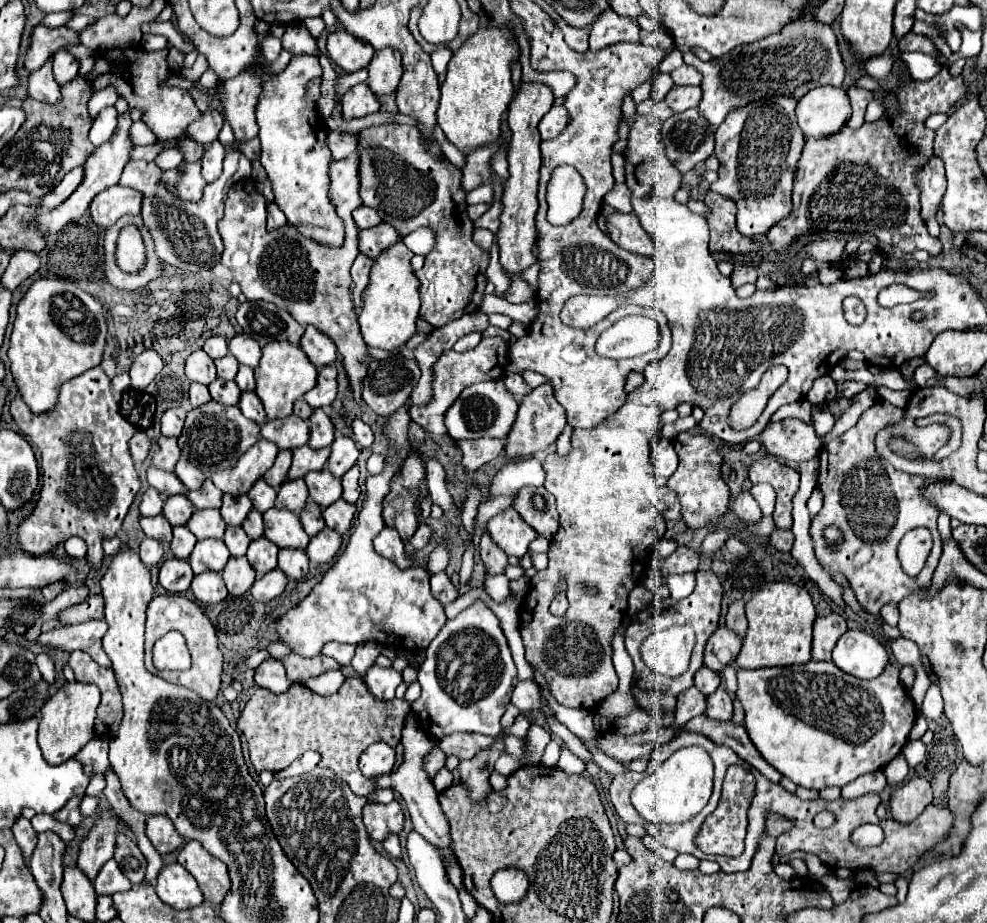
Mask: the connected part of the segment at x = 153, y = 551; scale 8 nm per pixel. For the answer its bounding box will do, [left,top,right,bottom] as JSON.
[138,537,162,565]

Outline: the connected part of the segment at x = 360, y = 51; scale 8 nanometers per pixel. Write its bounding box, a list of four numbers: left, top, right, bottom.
[326,29,374,73]

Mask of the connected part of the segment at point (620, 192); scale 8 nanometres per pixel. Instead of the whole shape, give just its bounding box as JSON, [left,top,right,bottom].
[604,183,632,213]

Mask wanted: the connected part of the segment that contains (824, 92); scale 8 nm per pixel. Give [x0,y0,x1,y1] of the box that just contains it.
[796,87,850,137]

